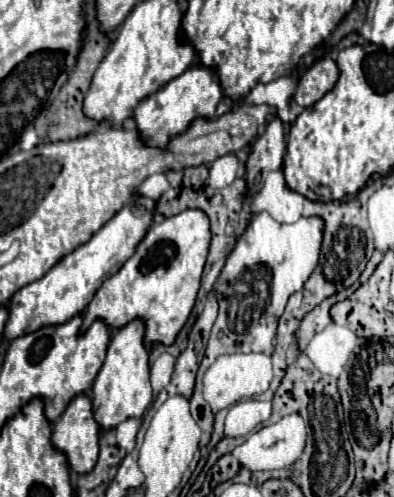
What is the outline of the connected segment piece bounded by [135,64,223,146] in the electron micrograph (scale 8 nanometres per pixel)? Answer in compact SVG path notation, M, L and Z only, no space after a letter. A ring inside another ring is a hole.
M193 64L181 76L169 80L161 90L143 98L135 106L137 128L149 146L165 146L173 136L185 132L195 118L199 116L213 118L221 98L223 98L223 88L217 80L215 70L209 66Z

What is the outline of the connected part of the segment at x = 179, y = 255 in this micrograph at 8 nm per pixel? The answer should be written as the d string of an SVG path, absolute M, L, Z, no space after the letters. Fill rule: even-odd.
M183 210L161 224L153 224L137 246L137 252L95 292L85 310L83 330L87 330L97 318L105 320L111 328L121 328L133 318L143 318L147 346L173 344L195 304L209 242L209 218L203 210Z

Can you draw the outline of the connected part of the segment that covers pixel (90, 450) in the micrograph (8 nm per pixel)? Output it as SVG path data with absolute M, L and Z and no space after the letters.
M85 392L75 396L65 408L65 412L53 422L53 444L67 456L67 462L73 472L85 474L95 466L99 456L99 432L101 432L101 426L95 422L91 398Z

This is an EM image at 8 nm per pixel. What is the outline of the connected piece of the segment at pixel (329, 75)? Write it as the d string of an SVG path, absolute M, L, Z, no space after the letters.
M321 58L317 60L309 70L305 70L297 82L297 90L293 94L293 100L299 106L313 106L317 100L321 100L337 82L339 68L335 60Z

